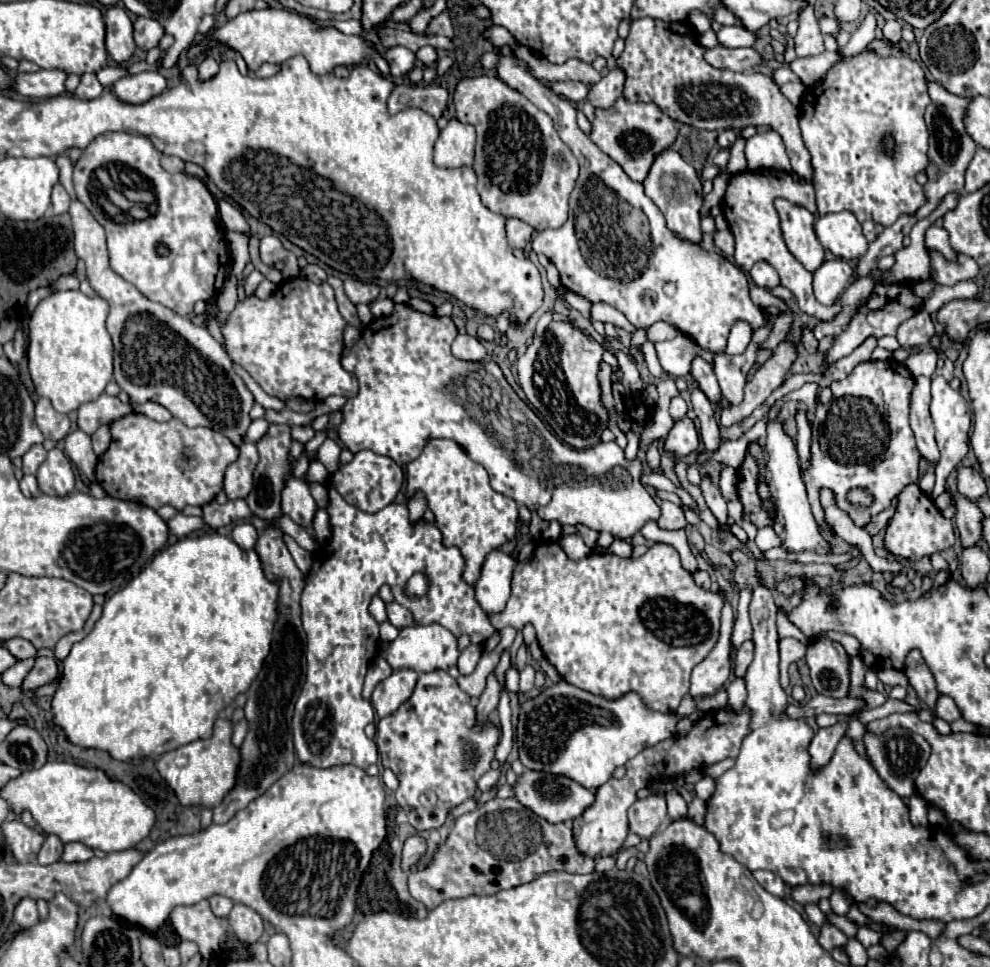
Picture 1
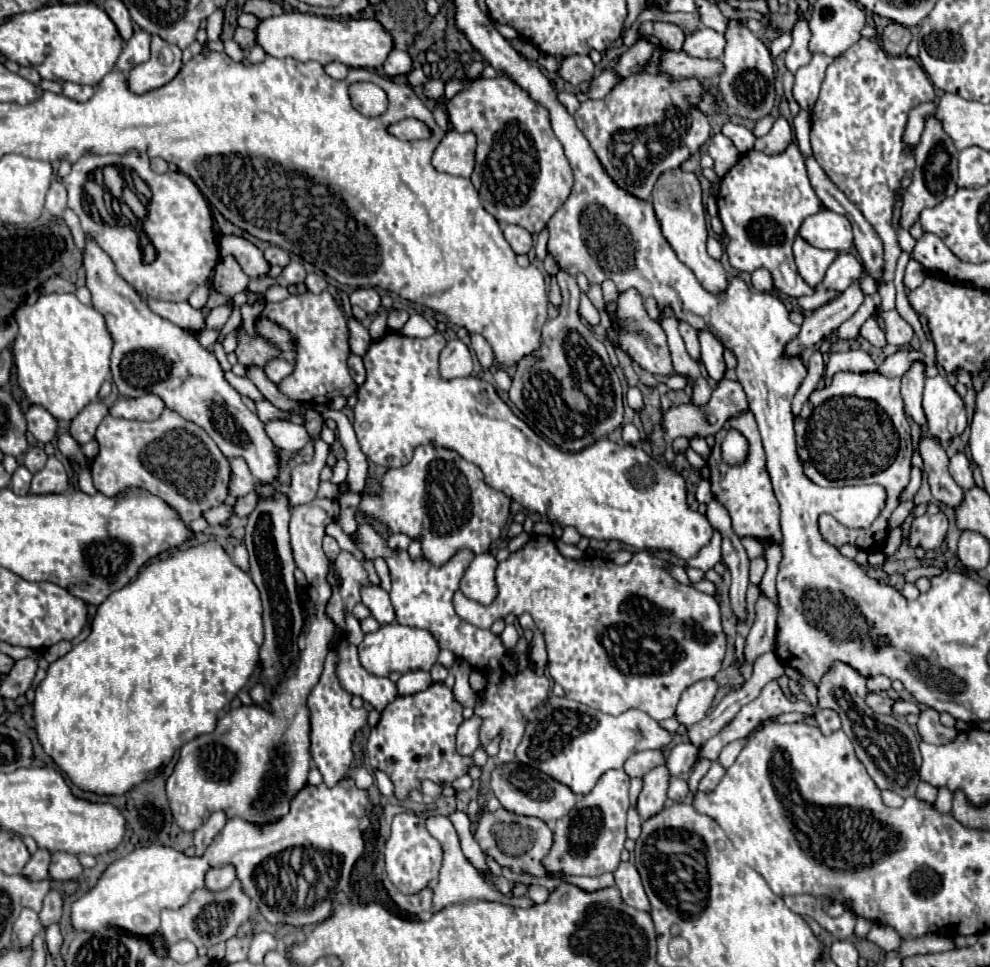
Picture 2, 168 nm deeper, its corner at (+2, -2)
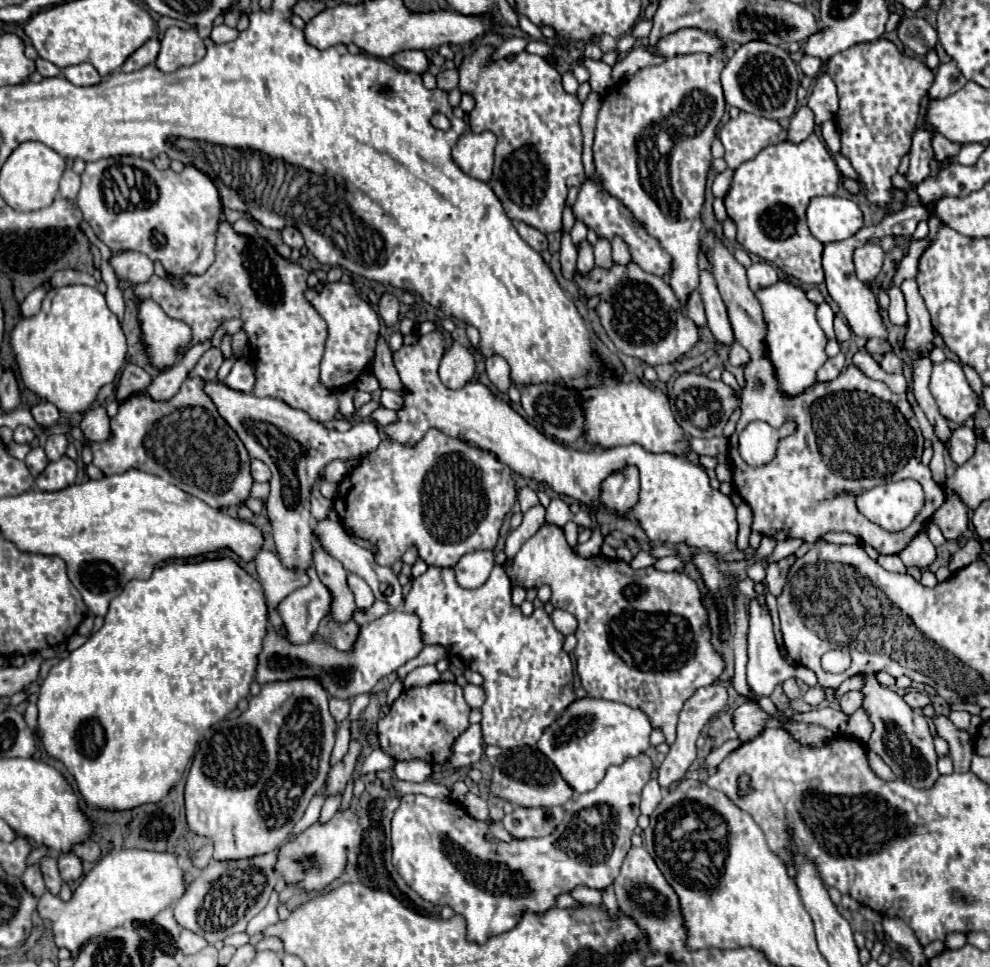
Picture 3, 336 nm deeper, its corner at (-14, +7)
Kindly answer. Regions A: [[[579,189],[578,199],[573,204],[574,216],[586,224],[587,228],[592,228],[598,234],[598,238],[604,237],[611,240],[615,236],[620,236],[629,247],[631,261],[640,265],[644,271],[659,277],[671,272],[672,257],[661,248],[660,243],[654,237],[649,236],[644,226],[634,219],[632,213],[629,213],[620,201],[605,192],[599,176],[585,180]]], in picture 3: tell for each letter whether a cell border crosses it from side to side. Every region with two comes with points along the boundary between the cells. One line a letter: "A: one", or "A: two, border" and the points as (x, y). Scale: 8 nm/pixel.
A: one

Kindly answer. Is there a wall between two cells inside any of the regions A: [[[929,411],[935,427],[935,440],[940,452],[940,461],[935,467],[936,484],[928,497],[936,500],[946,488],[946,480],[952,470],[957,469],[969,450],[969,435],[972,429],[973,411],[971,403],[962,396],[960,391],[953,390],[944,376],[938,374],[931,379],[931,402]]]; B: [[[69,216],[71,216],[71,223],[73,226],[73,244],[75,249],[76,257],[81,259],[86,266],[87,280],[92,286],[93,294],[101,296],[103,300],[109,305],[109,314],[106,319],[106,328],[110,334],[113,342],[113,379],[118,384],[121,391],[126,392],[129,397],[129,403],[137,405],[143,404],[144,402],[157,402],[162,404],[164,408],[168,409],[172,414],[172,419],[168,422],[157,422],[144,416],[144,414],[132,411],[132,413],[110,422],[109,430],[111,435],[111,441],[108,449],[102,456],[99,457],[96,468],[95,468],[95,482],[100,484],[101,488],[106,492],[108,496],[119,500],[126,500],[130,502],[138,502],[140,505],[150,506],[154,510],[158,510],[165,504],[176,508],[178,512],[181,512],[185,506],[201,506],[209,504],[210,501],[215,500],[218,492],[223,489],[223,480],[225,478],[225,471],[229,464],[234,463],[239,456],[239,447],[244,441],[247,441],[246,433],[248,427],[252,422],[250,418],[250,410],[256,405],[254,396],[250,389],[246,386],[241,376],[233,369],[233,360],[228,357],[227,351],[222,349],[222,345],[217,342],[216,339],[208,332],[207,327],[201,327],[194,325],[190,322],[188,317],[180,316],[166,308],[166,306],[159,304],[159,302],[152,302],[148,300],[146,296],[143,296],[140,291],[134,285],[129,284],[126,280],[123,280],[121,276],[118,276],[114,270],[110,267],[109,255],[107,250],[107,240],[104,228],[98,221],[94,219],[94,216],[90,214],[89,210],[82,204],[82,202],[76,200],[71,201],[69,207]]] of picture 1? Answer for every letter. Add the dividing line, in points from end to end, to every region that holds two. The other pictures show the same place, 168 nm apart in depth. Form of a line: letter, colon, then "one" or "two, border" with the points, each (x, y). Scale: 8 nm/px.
A: one
B: two, border (172, 417), (177, 417), (187, 425), (202, 425), (218, 431), (238, 447)

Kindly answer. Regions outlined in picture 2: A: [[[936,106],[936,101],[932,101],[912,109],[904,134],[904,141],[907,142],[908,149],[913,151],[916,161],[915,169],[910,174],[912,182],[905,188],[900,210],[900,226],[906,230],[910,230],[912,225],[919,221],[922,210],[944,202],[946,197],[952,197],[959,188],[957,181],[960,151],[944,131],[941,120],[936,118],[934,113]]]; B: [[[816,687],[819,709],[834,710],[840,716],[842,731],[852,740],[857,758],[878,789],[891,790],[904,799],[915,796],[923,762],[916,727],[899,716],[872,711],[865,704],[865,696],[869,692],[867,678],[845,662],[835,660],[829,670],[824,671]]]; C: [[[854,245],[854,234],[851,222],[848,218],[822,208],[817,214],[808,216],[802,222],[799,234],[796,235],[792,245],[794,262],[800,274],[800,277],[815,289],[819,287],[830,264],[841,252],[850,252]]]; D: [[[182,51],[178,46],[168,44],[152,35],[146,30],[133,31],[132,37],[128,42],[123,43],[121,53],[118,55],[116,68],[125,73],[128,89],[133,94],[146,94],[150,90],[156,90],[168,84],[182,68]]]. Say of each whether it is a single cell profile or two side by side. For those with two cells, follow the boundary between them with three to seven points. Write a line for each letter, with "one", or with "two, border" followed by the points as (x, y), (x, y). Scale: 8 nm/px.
A: two, border (933, 113), (930, 113), (924, 119), (923, 129), (917, 144), (912, 150)
B: one
C: two, border (799, 232), (812, 245), (822, 249), (832, 249), (837, 253)
D: two, border (152, 35), (149, 57), (134, 65), (125, 73)

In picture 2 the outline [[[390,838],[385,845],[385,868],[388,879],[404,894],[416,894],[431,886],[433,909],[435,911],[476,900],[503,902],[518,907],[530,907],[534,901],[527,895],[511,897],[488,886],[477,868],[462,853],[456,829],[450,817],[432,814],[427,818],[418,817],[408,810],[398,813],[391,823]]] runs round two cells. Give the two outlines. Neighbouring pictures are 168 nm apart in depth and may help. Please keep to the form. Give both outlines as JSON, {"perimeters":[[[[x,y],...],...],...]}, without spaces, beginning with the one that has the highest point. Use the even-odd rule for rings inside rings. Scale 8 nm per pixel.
{"perimeters":[[[[408,810],[398,813],[391,823],[390,838],[385,845],[385,868],[388,879],[404,894],[416,894],[427,888],[439,876],[443,853],[435,838],[428,833],[425,818]]],[[[432,814],[425,818],[425,824],[428,833],[440,843],[443,853],[443,861],[441,863],[439,876],[430,885],[433,890],[433,909],[435,911],[446,908],[446,906],[451,906],[452,904],[462,904],[462,902],[472,902],[476,900],[503,902],[504,904],[518,907],[530,907],[534,904],[534,901],[527,895],[521,896],[520,898],[508,898],[497,889],[488,886],[477,868],[471,864],[466,856],[464,856],[464,853],[462,853],[461,844],[456,829],[454,829],[450,821],[450,817],[447,818],[442,815]]]]}

